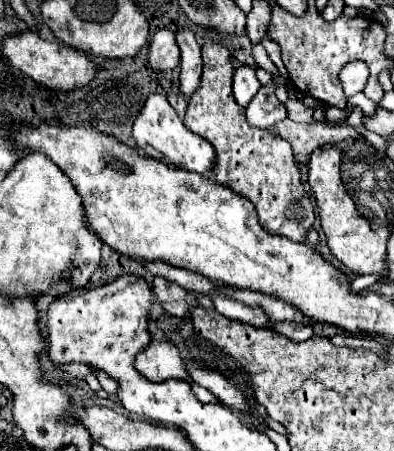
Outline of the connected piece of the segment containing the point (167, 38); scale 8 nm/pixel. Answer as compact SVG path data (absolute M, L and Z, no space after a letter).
M162 28L154 34L154 38L150 40L148 64L156 72L174 70L180 64L180 50L178 50L176 38L174 38L174 32Z

